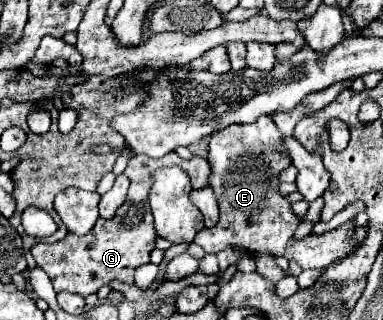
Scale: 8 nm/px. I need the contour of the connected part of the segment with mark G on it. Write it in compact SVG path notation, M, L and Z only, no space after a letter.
M176 152L166 154L164 158L152 160L146 154L134 154L128 162L126 176L130 180L130 194L126 202L116 210L114 218L104 220L98 218L94 224L92 232L86 236L76 236L68 234L64 240L56 244L36 244L32 246L32 256L36 264L50 276L52 286L56 292L72 292L80 296L88 296L98 292L100 286L110 284L112 280L120 280L126 284L134 282L134 270L140 264L150 262L150 252L156 246L156 230L152 224L152 212L148 206L148 186L150 186L150 172L154 168L160 168L162 164L178 164L184 166L184 170L190 176L193 189L206 188L210 180L210 166L204 158L192 158L192 160L182 160Z

